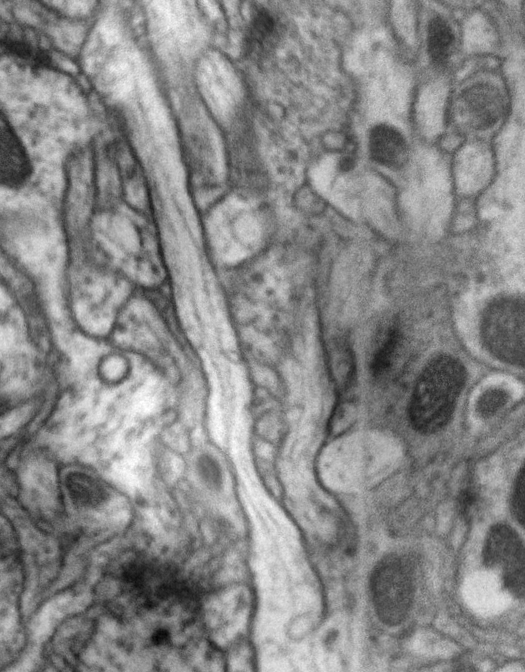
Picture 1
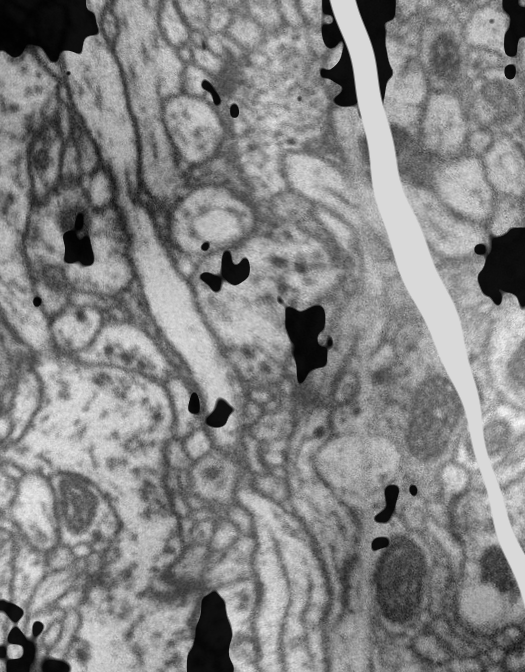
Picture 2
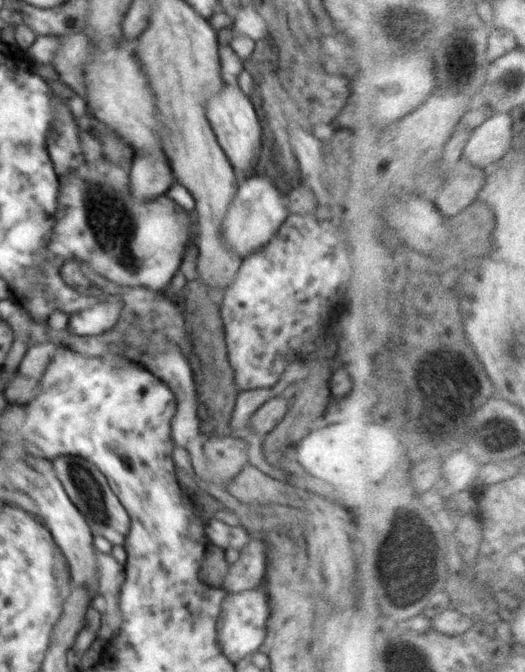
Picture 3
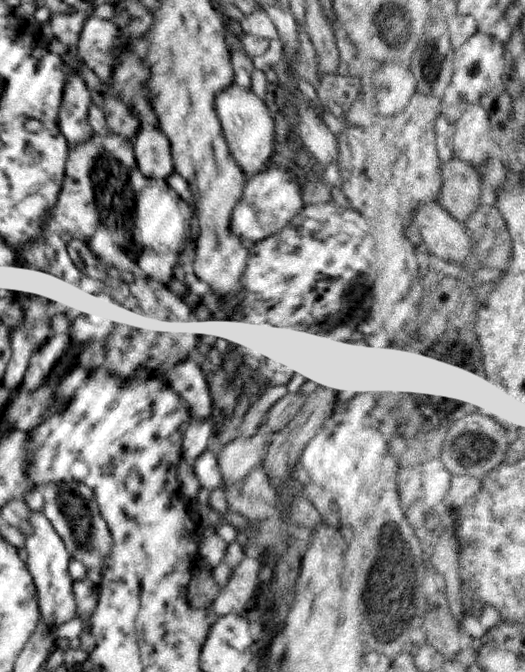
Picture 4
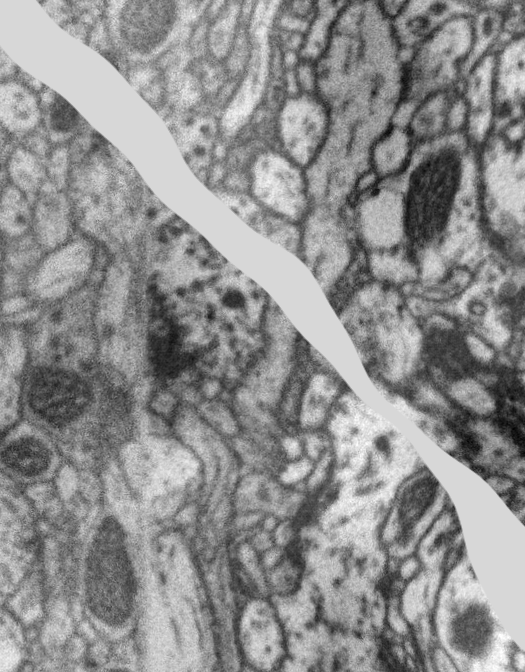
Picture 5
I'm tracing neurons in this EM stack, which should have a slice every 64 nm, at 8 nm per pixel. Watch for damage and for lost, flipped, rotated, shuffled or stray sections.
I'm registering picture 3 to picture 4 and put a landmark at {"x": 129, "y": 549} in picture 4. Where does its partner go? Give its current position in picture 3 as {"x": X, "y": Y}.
{"x": 145, "y": 529}

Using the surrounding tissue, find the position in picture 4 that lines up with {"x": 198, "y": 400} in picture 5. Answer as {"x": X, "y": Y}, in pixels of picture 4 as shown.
{"x": 311, "y": 390}

